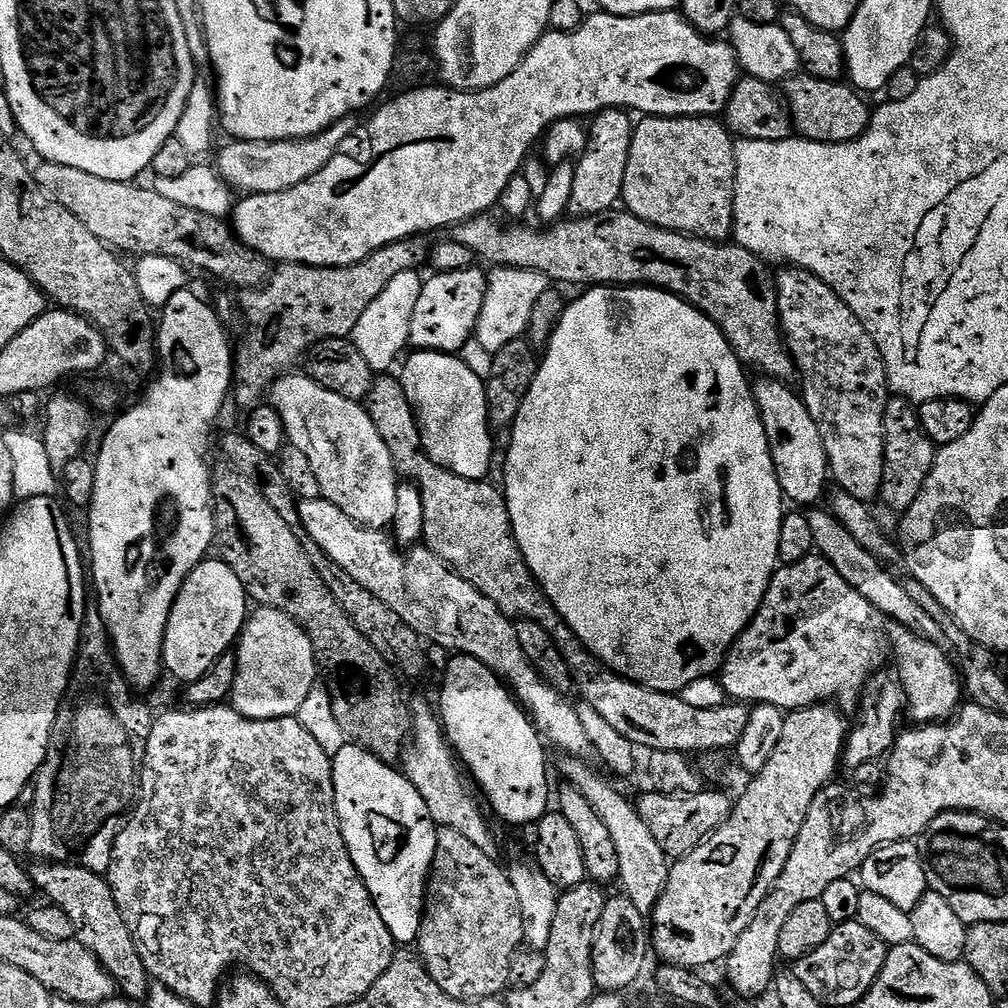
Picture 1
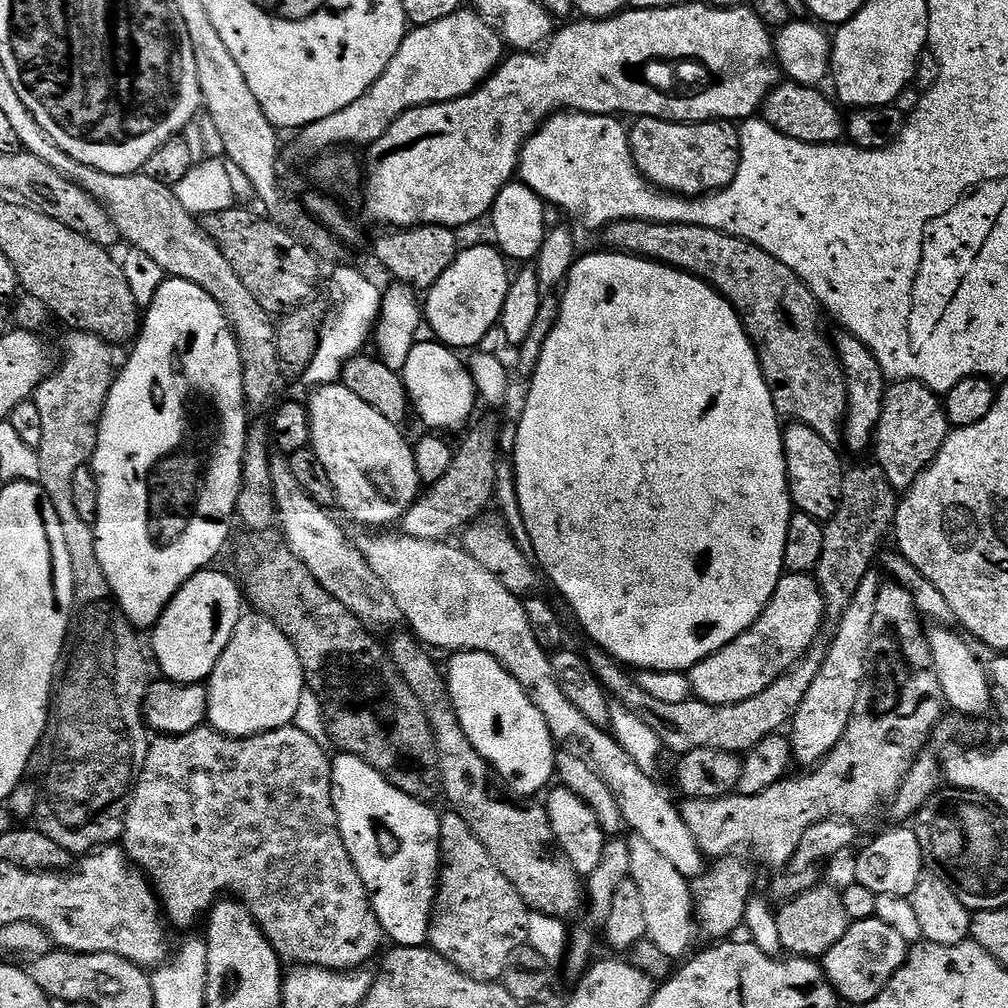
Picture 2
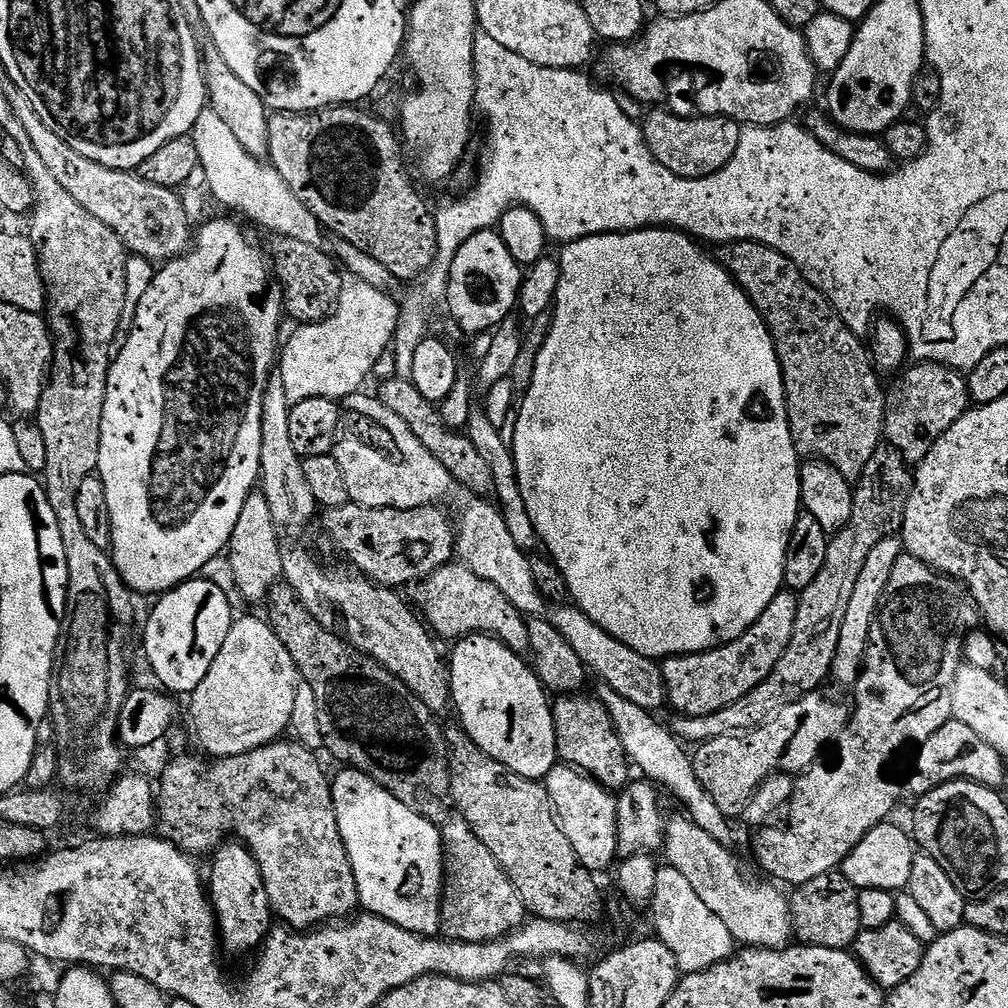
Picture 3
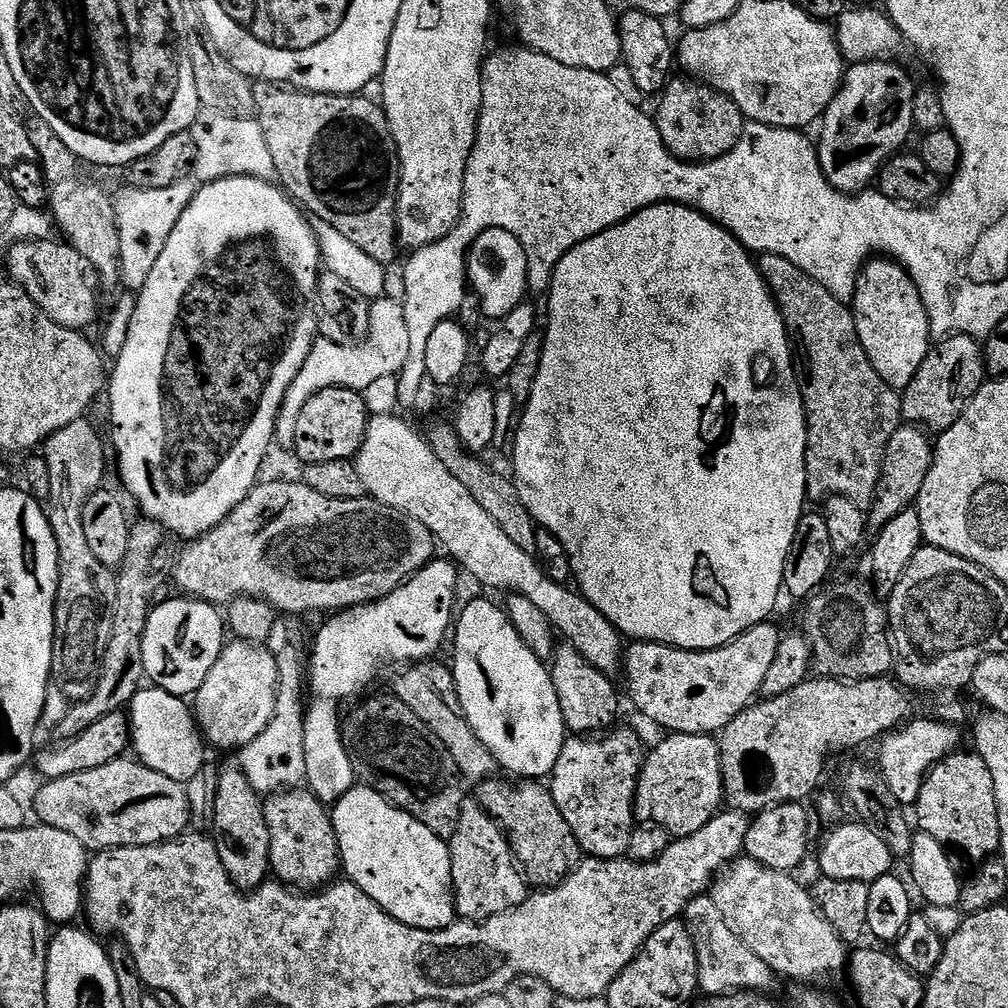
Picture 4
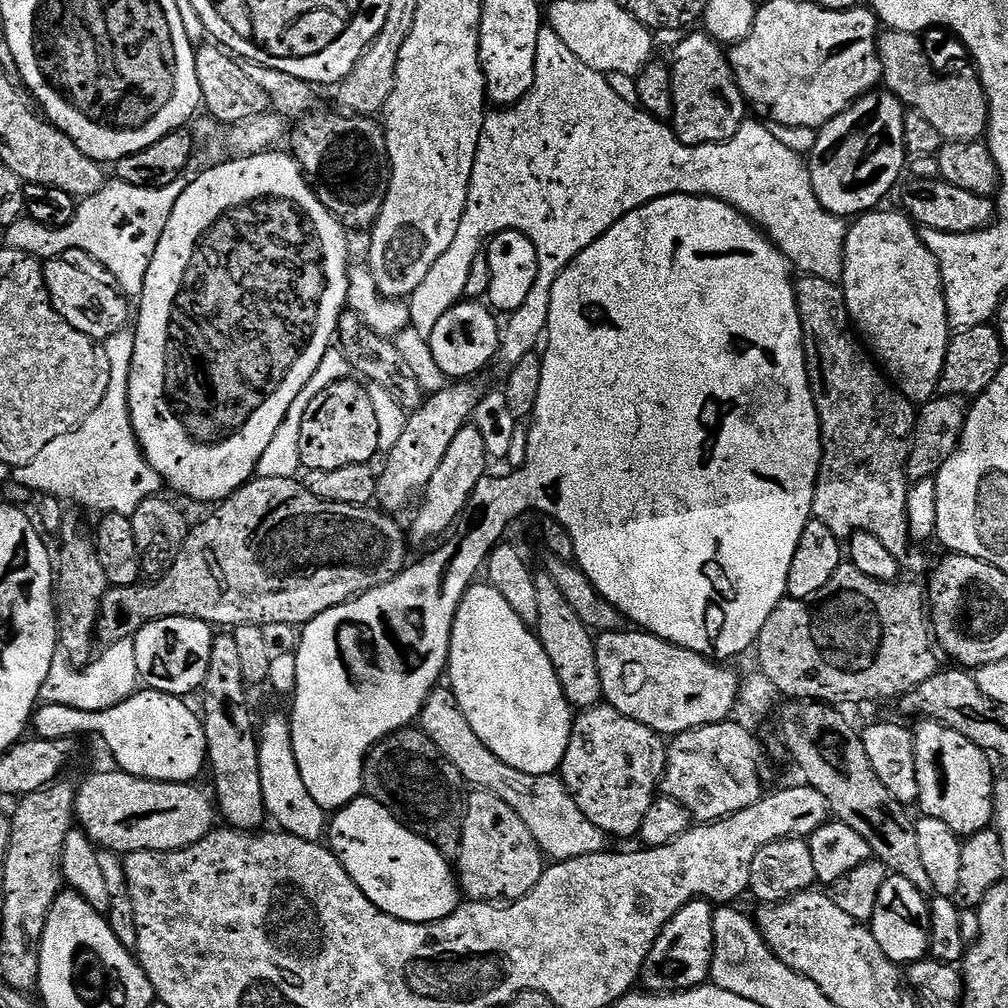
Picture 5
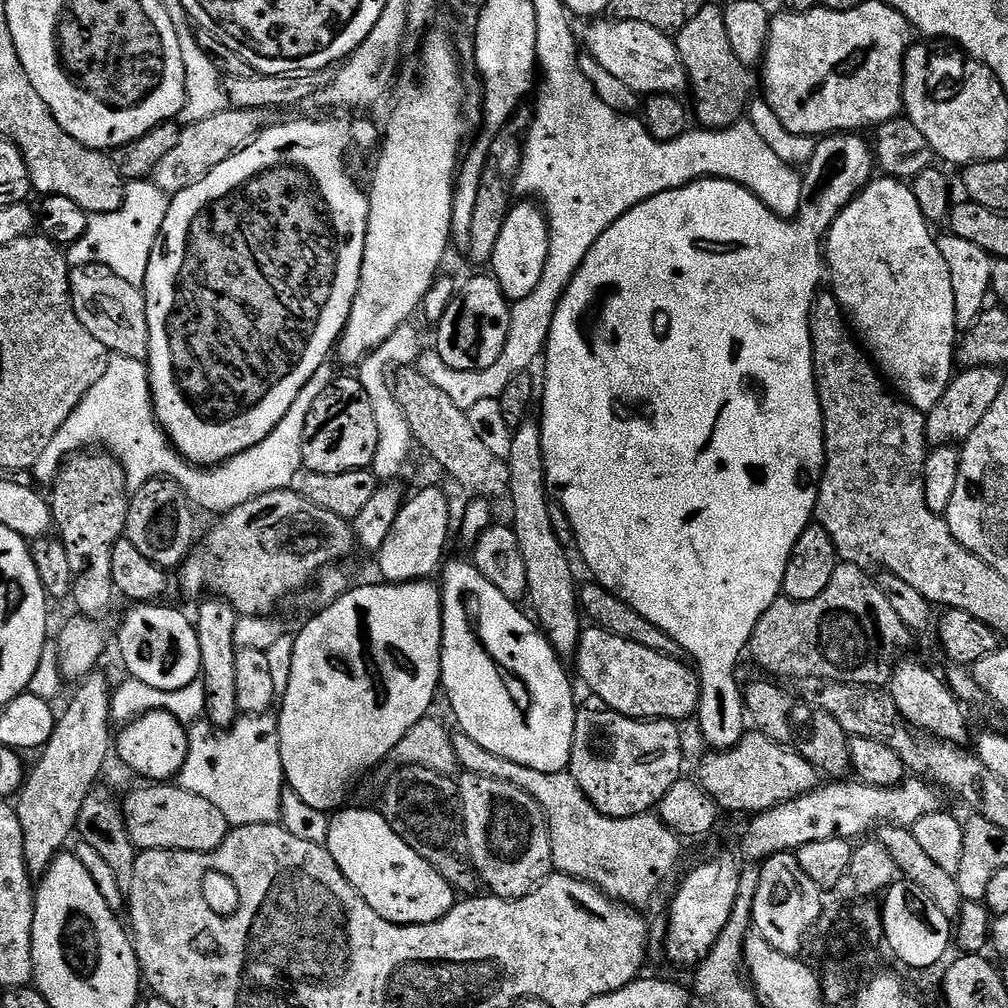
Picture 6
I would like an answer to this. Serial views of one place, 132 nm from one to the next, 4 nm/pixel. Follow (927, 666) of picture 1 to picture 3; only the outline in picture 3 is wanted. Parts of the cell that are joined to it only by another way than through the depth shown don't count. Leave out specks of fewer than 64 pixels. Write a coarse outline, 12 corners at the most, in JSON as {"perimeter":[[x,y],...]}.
{"perimeter":[[781,590],[734,642],[663,661],[667,703],[714,714],[761,684],[794,634]]}

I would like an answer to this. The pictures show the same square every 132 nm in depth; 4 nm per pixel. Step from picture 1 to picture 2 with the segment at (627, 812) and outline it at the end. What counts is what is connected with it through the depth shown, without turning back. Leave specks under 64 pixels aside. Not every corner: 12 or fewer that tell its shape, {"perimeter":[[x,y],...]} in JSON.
{"perimeter":[[627,837],[647,939],[680,956],[698,936],[689,881],[646,838]]}

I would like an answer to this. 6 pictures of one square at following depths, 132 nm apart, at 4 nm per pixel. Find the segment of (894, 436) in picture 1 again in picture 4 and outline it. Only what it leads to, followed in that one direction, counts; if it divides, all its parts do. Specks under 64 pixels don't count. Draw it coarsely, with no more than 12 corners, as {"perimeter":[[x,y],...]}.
{"perimeter":[[975,336],[933,343],[902,393],[909,425],[946,431],[986,383]]}

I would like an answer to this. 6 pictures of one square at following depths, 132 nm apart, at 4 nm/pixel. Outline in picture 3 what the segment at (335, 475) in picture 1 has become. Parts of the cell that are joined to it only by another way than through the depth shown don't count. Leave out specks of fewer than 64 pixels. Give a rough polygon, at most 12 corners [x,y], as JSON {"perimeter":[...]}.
{"perimeter":[[375,395],[345,396],[349,501],[430,508],[452,475]]}

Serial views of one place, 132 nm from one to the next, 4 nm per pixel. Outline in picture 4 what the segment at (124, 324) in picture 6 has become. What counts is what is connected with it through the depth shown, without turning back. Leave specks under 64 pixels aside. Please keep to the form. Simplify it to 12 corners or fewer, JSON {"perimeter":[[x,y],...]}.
{"perimeter":[[56,238],[9,248],[12,281],[54,322],[88,330],[94,265]]}

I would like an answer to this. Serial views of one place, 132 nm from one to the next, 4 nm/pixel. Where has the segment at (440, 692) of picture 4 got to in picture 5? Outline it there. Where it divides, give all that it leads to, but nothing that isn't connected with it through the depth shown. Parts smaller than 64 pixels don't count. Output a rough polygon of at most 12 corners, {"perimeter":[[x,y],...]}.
{"perimeter":[[451,687],[418,727],[465,785],[502,798],[545,857],[605,851],[556,774],[522,774],[474,734]]}

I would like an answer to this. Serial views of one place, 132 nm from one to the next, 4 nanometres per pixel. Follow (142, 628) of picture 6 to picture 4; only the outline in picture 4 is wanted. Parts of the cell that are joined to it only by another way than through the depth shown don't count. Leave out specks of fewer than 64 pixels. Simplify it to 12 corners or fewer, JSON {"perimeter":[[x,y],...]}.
{"perimeter":[[157,603],[142,638],[145,677],[178,697],[206,682],[226,643],[221,609]]}

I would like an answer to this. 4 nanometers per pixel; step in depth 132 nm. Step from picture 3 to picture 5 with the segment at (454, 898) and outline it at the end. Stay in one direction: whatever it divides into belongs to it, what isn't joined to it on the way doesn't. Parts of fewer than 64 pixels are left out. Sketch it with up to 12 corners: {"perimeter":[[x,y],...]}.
{"perimeter":[[498,798],[464,806],[460,891],[520,900],[542,878],[534,834]]}

